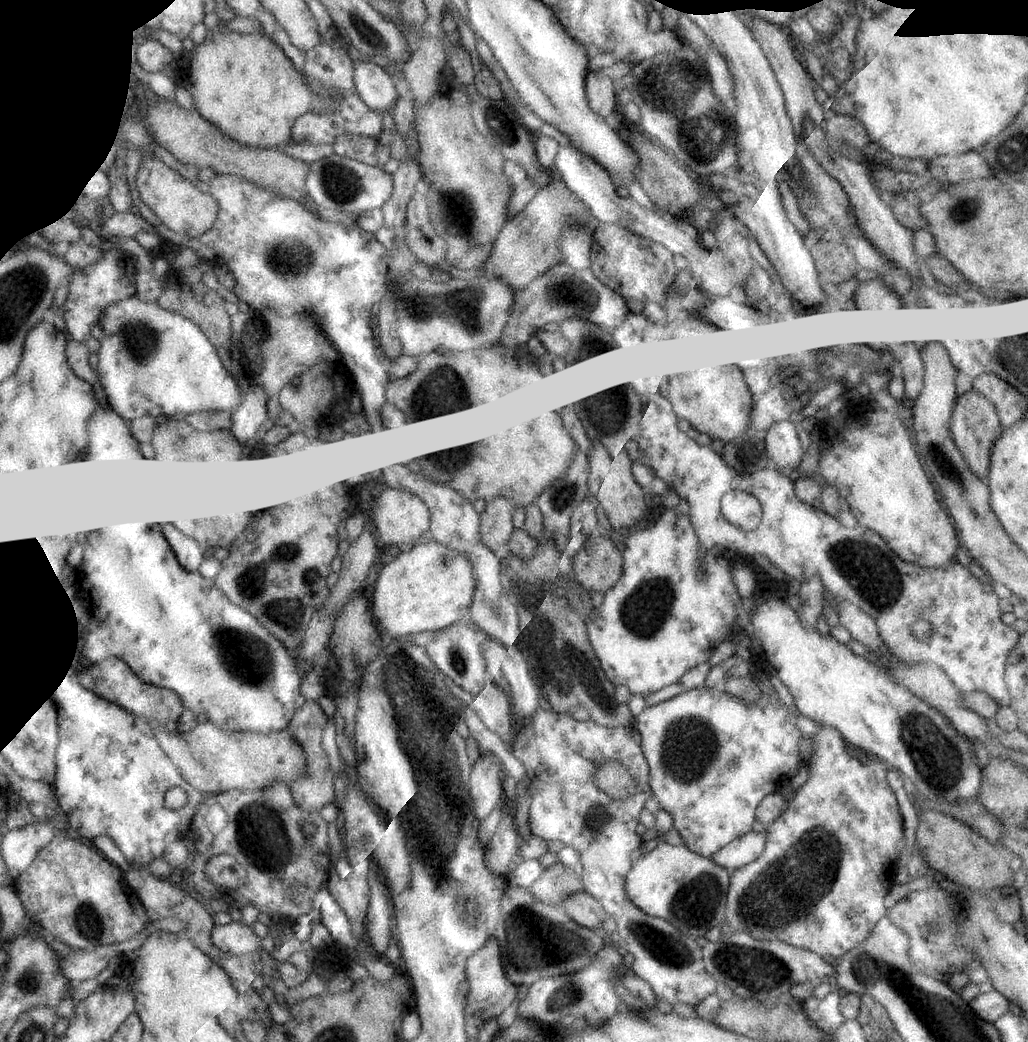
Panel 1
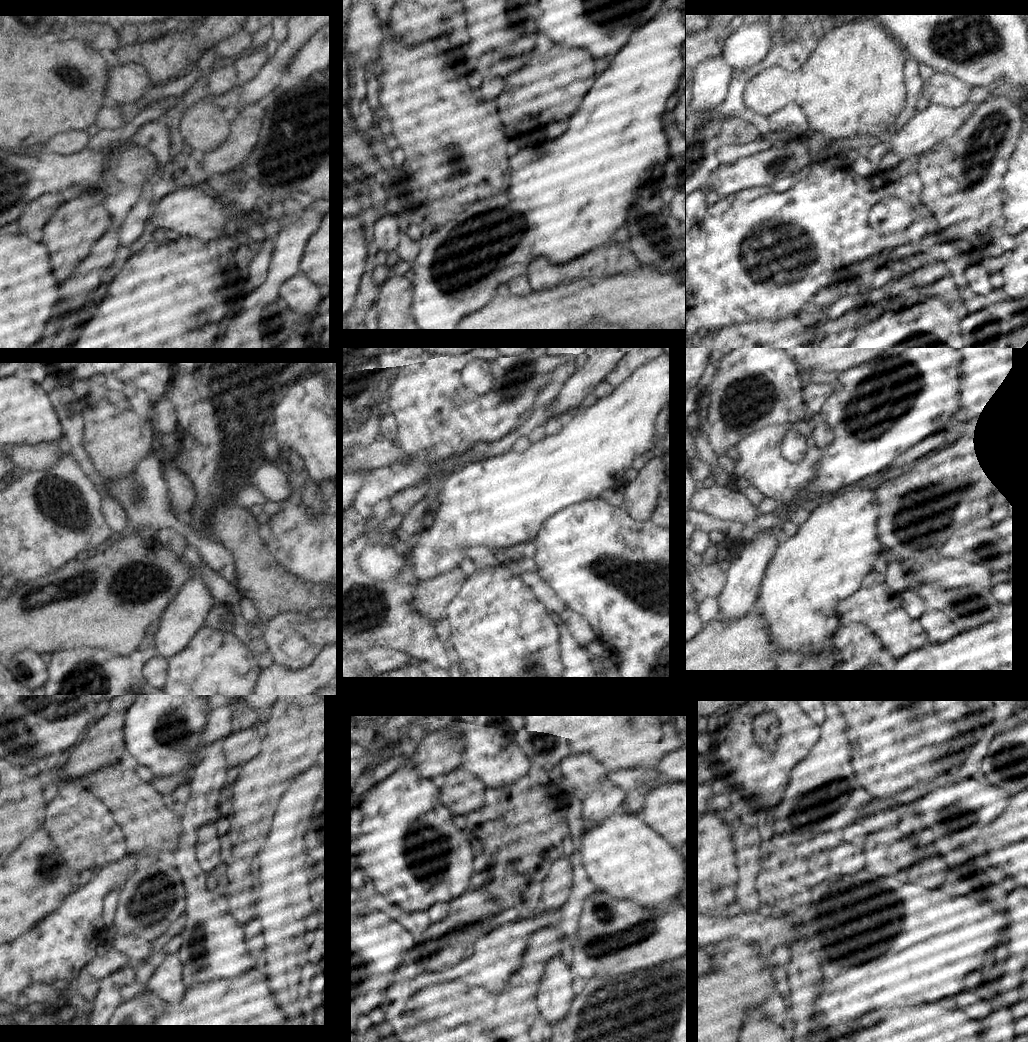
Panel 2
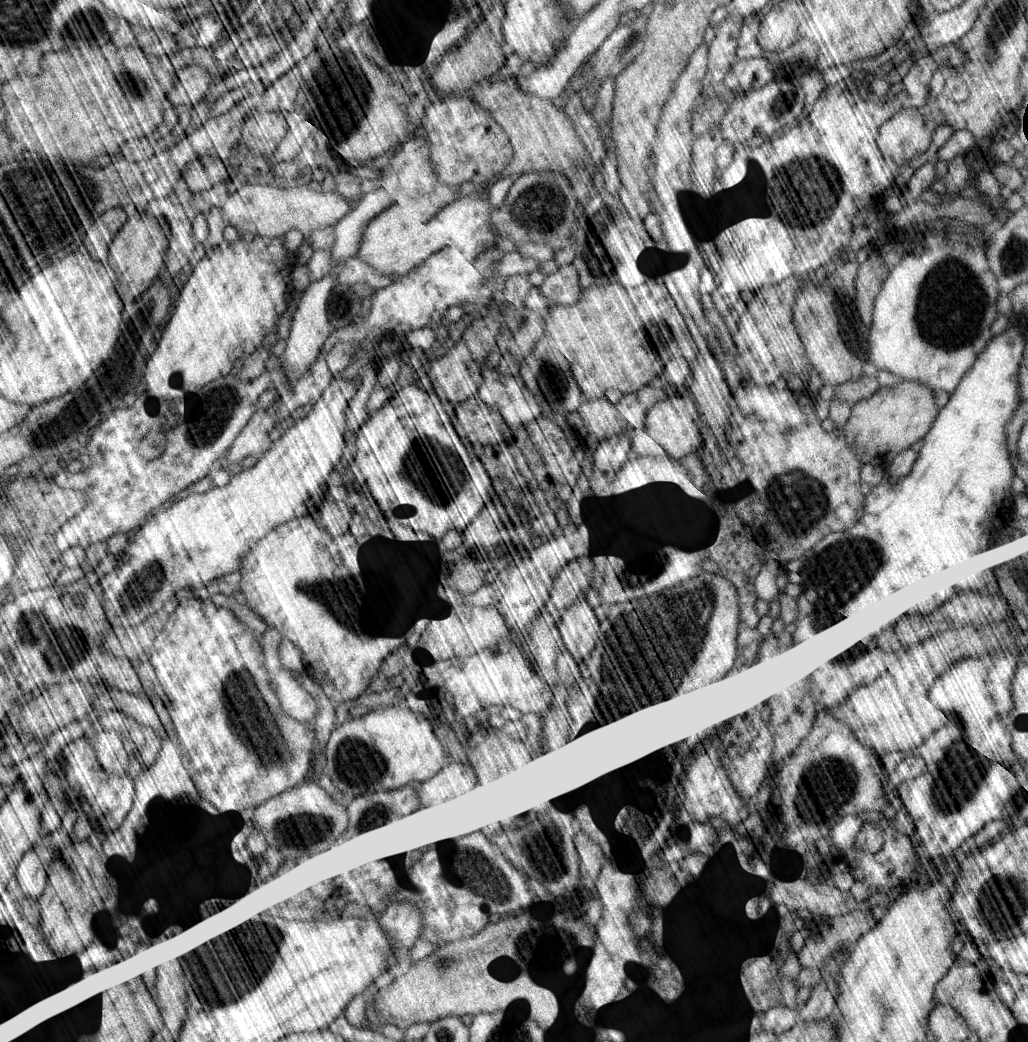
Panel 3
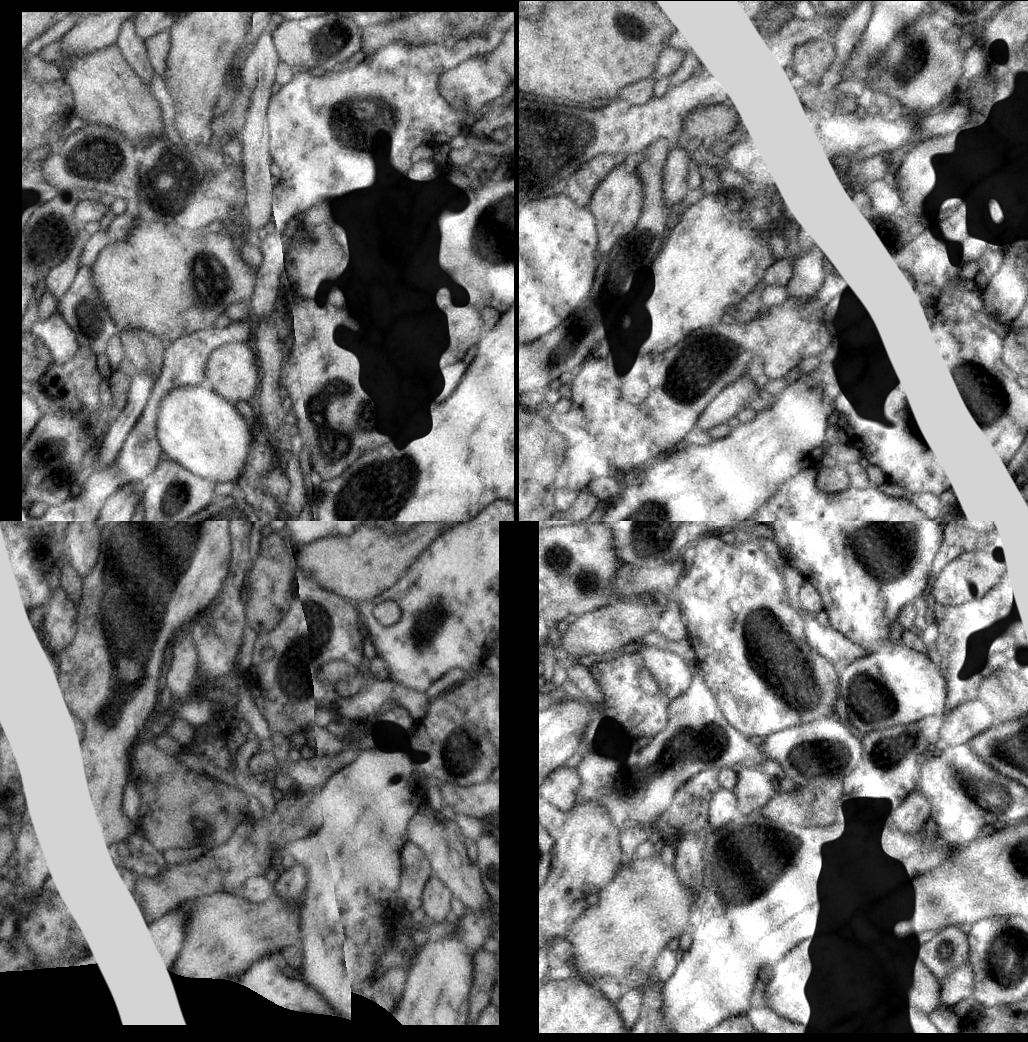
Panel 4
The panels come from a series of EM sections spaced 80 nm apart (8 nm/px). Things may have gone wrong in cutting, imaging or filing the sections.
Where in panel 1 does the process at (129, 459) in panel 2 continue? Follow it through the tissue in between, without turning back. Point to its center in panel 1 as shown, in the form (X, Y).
(557, 882)

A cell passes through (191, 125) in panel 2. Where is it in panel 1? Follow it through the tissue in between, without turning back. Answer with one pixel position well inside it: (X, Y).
(834, 262)

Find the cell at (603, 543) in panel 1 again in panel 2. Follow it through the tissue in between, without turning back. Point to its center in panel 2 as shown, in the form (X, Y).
(463, 794)

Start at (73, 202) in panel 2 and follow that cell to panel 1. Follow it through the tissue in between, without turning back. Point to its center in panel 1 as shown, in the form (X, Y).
(975, 425)

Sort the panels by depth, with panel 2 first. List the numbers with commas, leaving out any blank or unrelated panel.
2, 3, 4, 1

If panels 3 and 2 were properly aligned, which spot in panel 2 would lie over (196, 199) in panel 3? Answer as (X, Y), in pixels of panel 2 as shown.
(134, 196)

